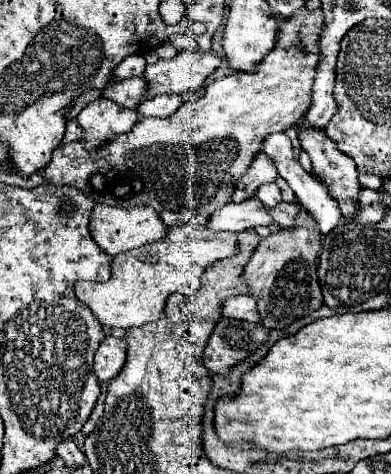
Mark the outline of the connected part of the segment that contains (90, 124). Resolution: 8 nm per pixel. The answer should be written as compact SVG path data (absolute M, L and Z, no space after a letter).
M98 97L80 111L76 121L84 129L82 143L86 145L86 149L96 151L112 139L116 139L118 135L128 133L138 121L138 115L136 111L122 109L120 105Z

